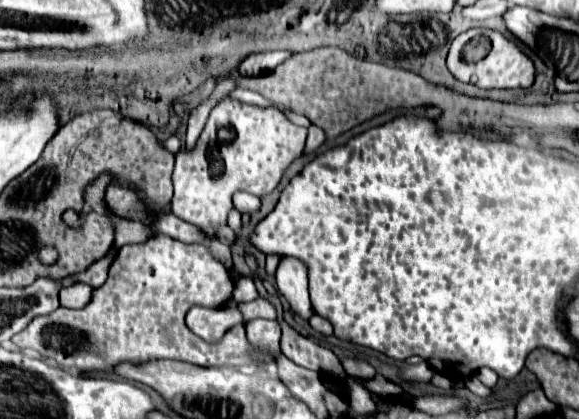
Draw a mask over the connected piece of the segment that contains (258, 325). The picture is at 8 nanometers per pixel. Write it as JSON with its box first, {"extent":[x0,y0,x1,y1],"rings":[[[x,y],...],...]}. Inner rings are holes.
{"extent":[246,319,280,357],"rings":[[[254,319],[246,324],[246,335],[254,347],[266,347],[274,357],[280,355],[280,325],[277,320]]]}

